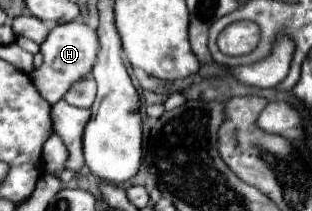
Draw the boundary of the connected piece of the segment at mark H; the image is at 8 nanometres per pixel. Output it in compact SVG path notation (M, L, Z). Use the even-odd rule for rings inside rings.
M71 21L71 23L61 23L55 25L49 33L49 37L45 39L45 43L41 45L41 53L43 53L43 65L35 71L31 71L31 79L35 83L35 87L39 89L41 97L47 99L51 105L61 101L63 95L81 79L85 79L97 59L97 51L99 51L99 39L97 39L97 31L91 29L85 23L79 21Z

